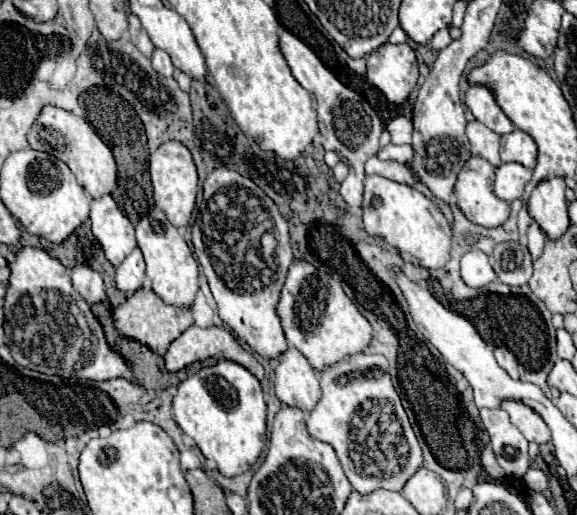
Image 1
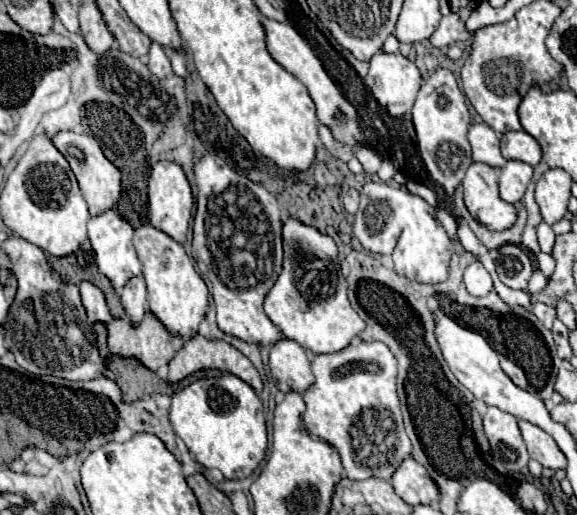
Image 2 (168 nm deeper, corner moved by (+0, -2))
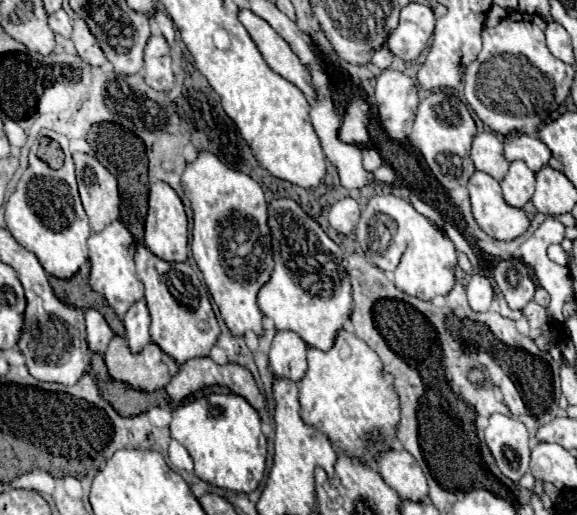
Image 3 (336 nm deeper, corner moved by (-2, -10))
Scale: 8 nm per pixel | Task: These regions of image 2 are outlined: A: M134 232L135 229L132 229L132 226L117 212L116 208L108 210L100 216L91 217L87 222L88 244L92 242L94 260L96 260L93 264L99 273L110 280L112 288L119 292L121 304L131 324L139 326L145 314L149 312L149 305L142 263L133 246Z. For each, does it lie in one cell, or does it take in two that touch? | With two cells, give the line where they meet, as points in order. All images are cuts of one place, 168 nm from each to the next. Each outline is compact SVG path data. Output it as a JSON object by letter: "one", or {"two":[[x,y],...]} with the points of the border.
{"A":{"two":[[142,277],[135,275],[119,292]]}}

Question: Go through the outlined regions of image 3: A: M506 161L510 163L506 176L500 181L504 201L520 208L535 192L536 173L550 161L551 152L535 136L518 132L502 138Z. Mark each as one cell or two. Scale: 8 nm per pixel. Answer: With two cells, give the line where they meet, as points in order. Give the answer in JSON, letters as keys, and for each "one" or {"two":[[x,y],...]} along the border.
{"A":{"two":[[510,163],[514,160],[521,160],[535,173]]}}

